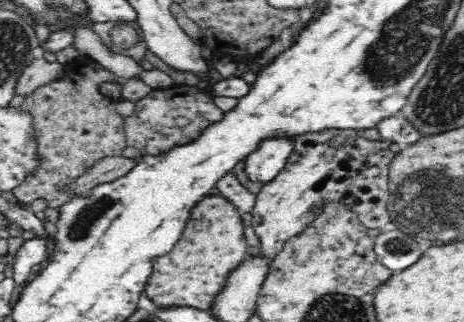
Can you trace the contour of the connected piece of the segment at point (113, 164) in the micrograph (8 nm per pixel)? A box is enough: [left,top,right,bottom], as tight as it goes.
[69,156,137,196]

